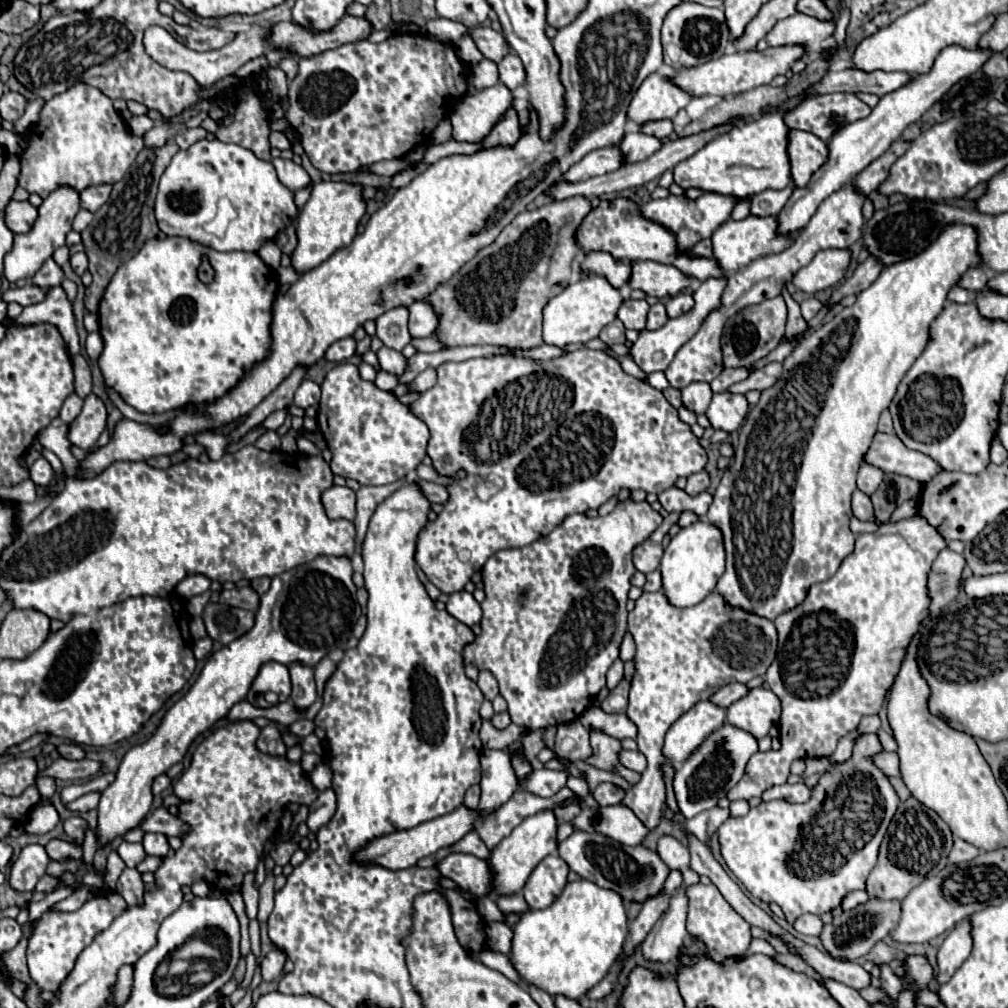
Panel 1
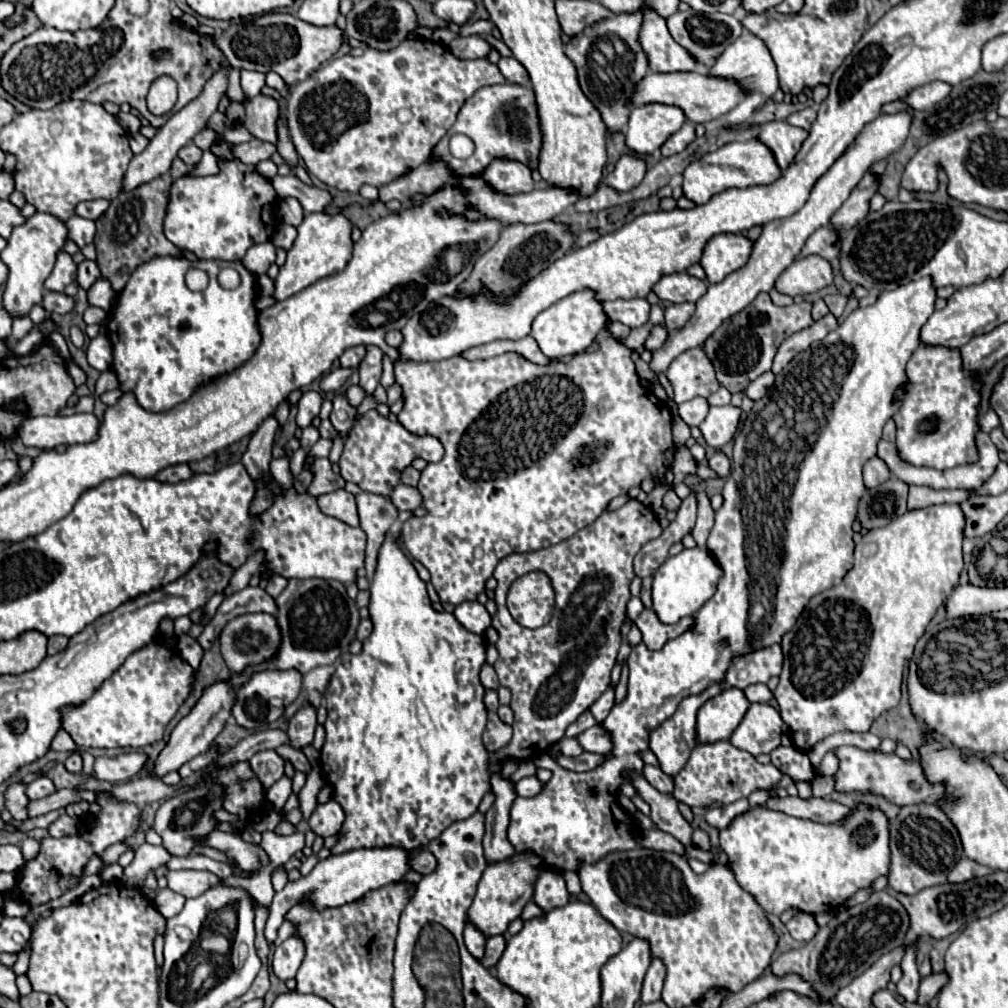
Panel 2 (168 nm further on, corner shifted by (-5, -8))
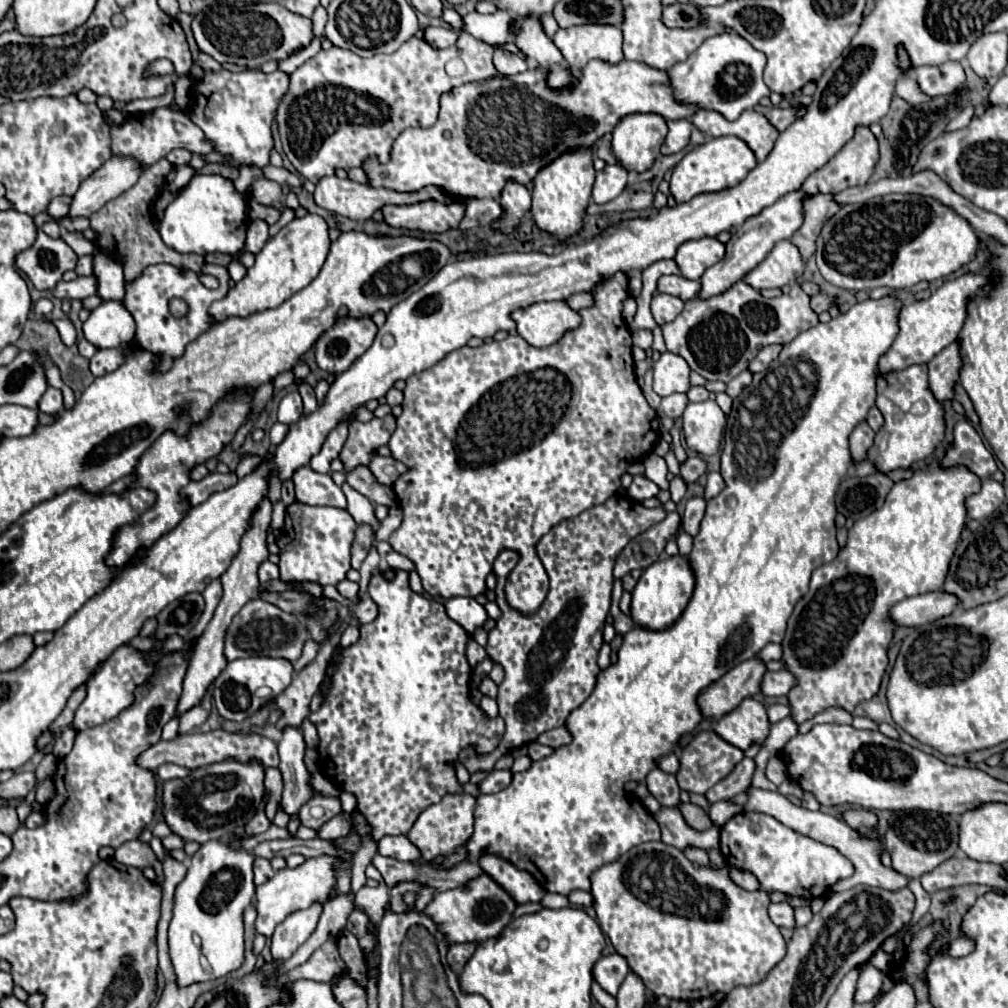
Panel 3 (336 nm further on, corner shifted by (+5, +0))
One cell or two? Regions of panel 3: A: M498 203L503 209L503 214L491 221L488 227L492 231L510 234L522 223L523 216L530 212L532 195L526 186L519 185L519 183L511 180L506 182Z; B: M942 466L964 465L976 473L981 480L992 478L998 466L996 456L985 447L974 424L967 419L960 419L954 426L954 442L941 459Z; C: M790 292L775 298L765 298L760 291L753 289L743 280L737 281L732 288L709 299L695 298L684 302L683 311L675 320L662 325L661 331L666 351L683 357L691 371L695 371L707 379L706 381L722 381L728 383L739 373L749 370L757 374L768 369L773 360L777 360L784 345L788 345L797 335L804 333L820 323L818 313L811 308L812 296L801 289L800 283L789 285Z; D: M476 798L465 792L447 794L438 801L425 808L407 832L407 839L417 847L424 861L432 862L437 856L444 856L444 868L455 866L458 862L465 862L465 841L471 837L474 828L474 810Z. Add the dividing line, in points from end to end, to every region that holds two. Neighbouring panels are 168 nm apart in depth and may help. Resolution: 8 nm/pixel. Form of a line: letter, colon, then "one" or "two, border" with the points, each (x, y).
A: one
B: one
C: two, border (781, 346), (778, 343), (765, 346), (748, 363), (748, 369)
D: one

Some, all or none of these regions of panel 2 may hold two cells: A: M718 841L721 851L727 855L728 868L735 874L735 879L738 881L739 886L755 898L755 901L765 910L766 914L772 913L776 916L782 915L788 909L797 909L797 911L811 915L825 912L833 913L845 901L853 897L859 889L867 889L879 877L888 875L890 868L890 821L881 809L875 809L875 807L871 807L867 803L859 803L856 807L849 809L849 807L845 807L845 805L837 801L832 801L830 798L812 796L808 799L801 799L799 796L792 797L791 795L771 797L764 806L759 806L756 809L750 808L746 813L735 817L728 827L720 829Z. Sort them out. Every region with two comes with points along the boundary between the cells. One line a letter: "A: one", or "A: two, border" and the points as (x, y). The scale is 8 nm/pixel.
A: two, border (764, 806), (800, 818), (826, 823), (838, 822), (850, 809)

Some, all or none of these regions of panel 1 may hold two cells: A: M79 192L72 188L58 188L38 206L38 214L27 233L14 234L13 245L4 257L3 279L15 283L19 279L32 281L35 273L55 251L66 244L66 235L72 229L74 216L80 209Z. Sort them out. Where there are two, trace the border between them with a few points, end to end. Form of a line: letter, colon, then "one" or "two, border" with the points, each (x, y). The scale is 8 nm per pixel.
A: one

